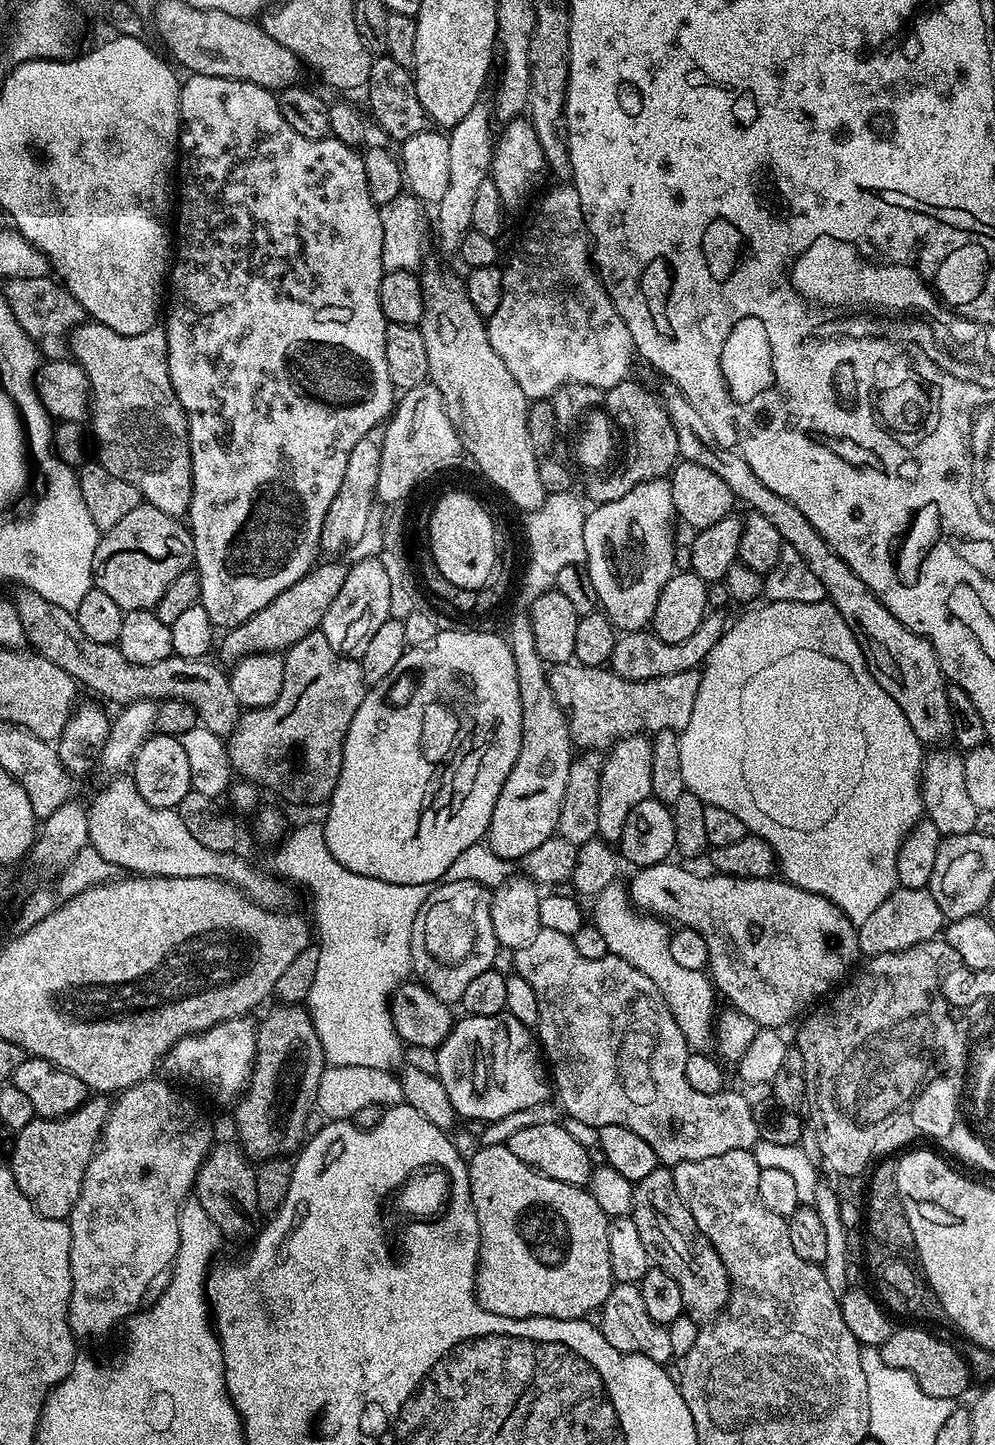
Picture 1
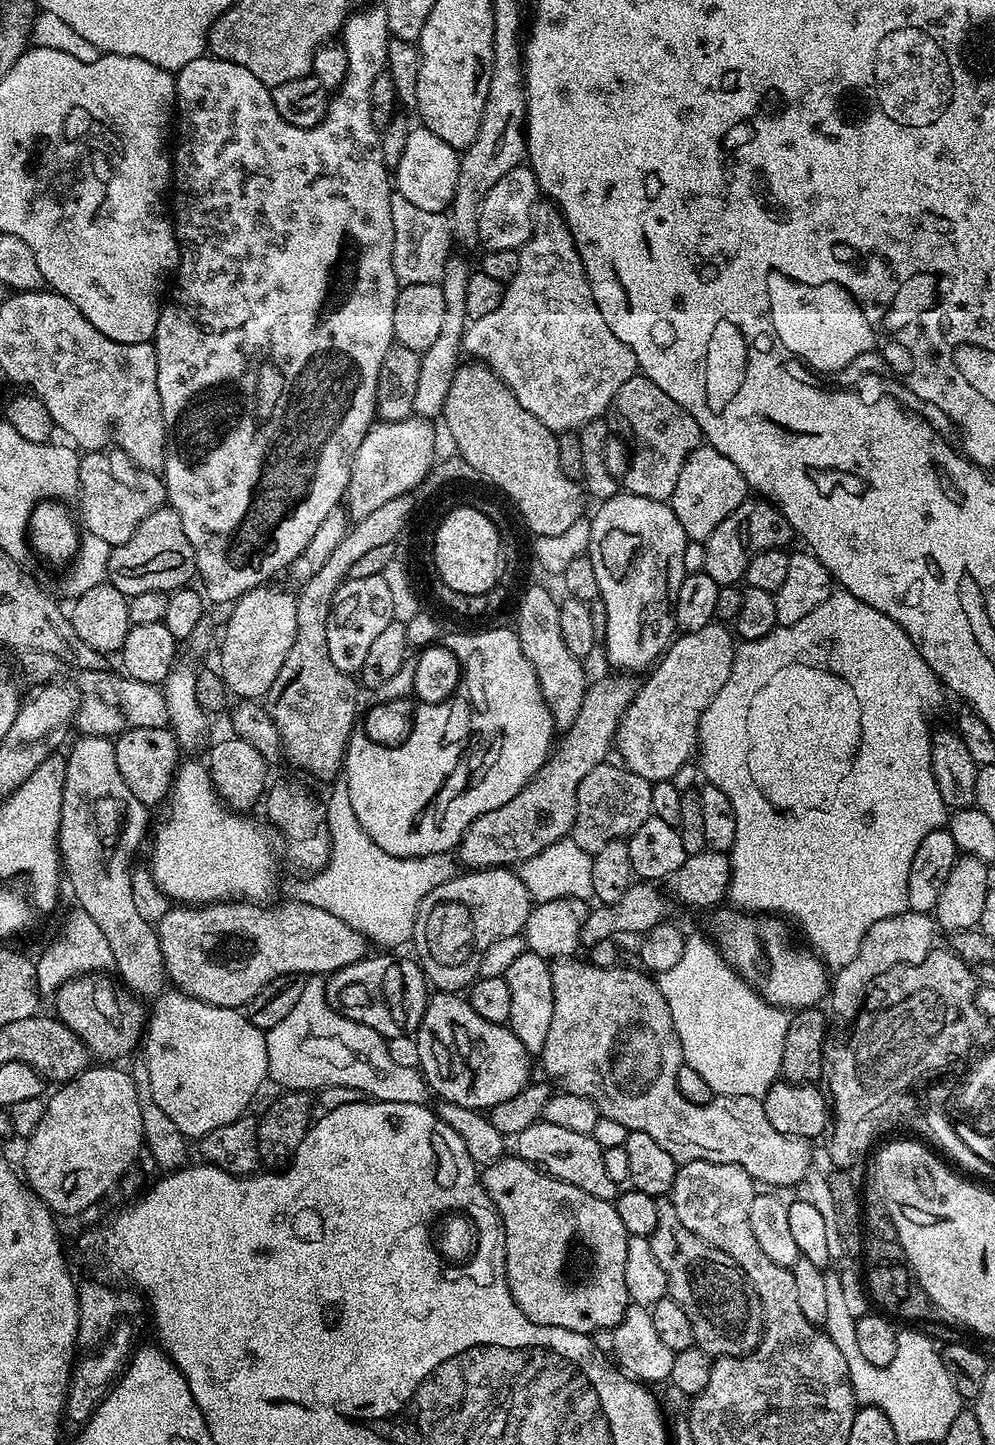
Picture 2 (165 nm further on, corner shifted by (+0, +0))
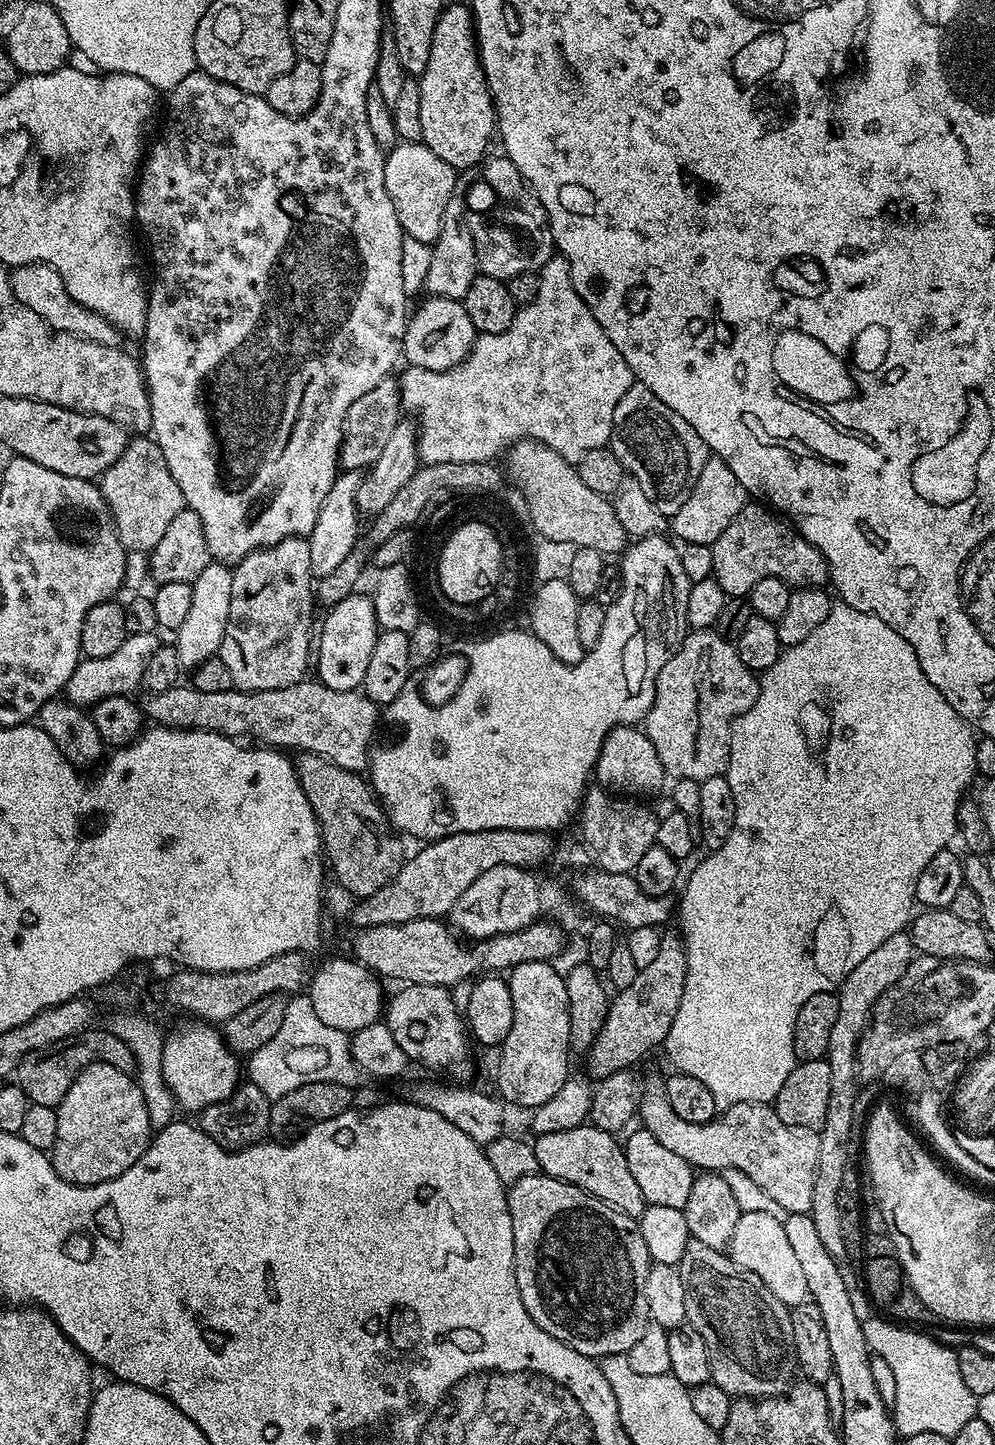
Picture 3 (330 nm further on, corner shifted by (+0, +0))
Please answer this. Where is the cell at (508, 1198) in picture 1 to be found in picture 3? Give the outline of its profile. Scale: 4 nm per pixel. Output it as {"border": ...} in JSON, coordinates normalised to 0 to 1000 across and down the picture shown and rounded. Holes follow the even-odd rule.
{"border":[[[540,812],[537,814],[527,814],[521,818],[517,818],[510,823],[511,837],[513,837],[513,846],[517,848],[517,876],[519,877],[519,887],[521,887],[521,896],[525,896],[525,904],[557,926],[561,926],[569,931],[581,934],[581,937],[594,938],[596,940],[606,940],[609,938],[626,938],[649,923],[654,914],[653,904],[649,904],[649,882],[653,877],[649,859],[645,857],[640,842],[630,842],[621,837],[617,837],[607,830],[602,830],[599,828],[594,828],[591,825],[586,825],[581,821],[565,818],[556,814]]]}

